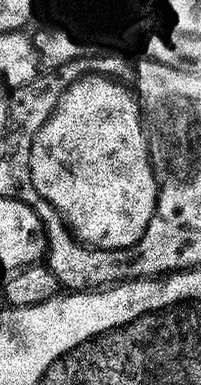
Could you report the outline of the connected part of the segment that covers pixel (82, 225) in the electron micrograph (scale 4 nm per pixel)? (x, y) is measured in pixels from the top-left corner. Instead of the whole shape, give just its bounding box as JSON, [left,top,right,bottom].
[35,74,160,250]

